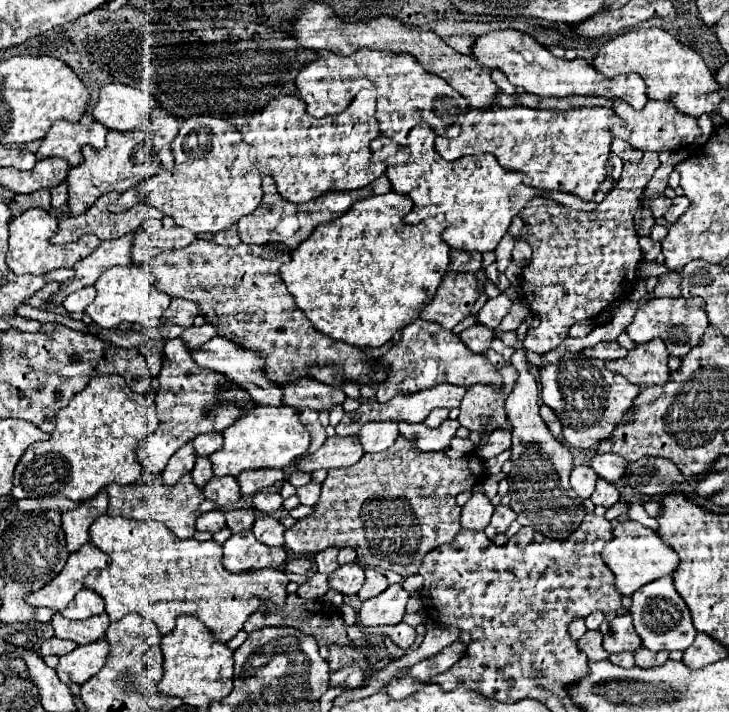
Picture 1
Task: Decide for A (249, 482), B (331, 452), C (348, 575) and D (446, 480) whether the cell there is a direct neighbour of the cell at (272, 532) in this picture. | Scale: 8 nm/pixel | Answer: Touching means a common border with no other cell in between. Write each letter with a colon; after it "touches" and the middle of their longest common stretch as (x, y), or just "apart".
A: apart
B: apart
C: apart
D: touches (283, 537)

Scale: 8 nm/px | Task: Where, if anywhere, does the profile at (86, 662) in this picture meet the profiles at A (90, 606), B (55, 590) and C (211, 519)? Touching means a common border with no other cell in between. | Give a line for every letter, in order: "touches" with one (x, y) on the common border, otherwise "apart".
A: apart
B: apart
C: apart

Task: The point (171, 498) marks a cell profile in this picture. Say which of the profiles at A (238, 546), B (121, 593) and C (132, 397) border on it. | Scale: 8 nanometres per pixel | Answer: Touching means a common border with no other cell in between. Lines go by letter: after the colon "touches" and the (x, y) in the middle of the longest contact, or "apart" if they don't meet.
A: apart
B: touches (151, 519)
C: touches (119, 484)

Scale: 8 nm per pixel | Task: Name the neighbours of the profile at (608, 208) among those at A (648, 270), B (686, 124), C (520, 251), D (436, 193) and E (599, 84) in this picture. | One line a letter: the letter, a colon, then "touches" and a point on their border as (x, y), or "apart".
A: touches (637, 271)
B: touches (652, 150)
C: touches (532, 252)
D: touches (558, 203)
E: apart

